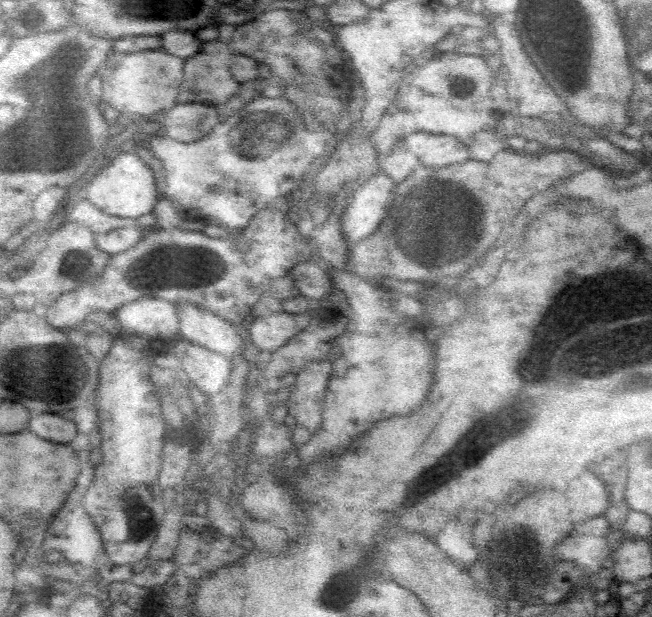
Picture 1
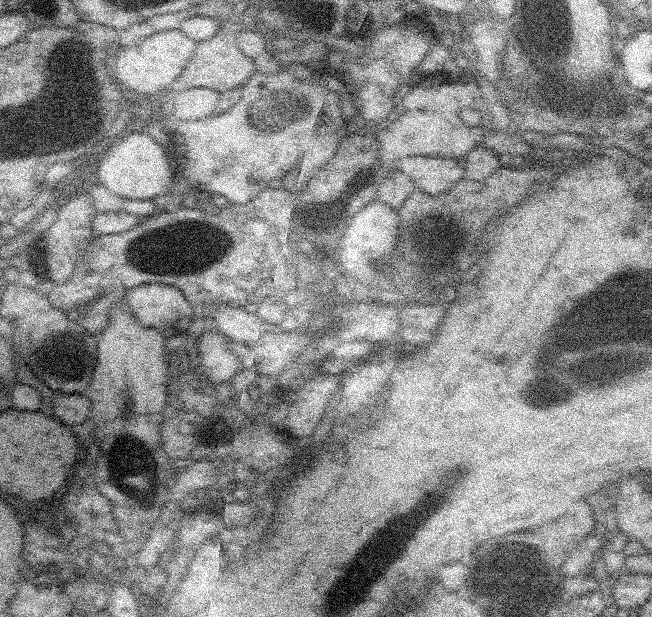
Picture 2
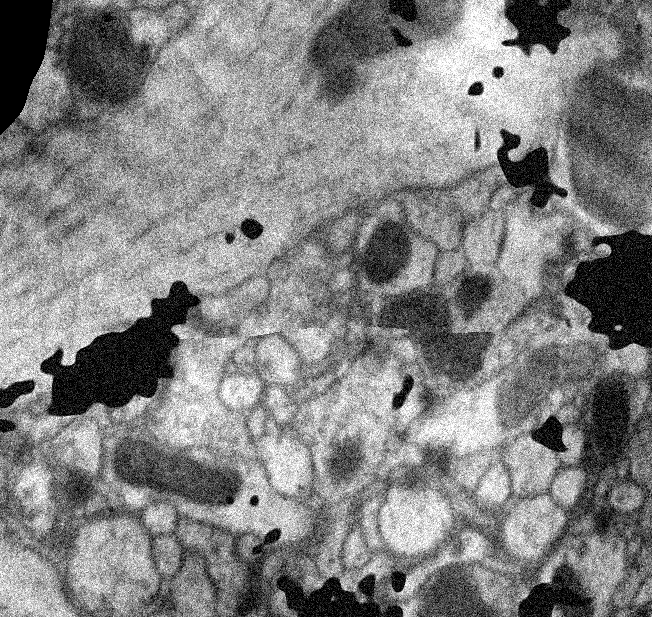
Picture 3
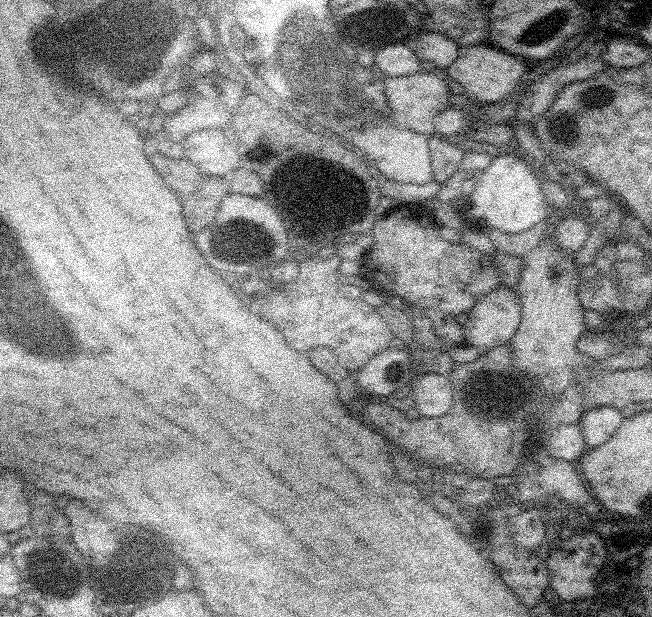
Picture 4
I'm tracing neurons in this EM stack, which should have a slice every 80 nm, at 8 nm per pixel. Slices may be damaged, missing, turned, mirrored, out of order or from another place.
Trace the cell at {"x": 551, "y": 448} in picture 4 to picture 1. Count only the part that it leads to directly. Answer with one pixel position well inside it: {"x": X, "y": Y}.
{"x": 57, "y": 428}

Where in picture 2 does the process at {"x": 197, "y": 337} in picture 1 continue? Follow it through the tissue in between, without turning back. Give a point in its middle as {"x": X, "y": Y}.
{"x": 234, "y": 323}

